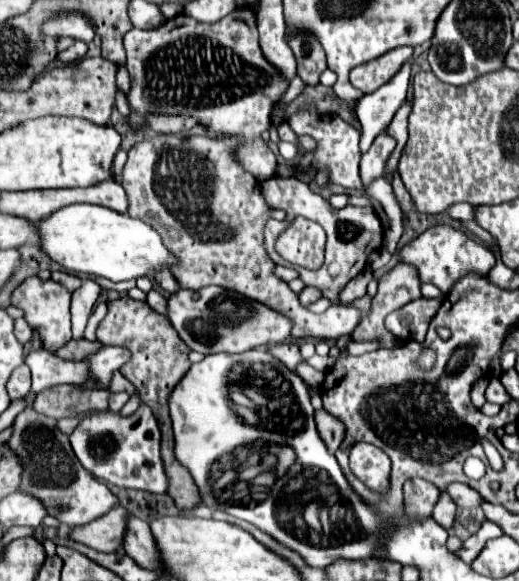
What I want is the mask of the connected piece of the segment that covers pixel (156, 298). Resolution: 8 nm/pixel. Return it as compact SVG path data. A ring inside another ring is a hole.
M157 290L147 292L147 304L156 312L167 316L167 300Z

